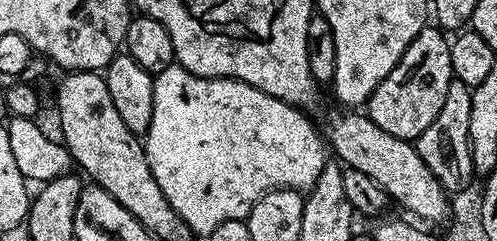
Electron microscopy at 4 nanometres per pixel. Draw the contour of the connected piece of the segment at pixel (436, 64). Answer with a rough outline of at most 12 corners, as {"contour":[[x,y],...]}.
{"contour":[[438,26],[413,37],[365,113],[418,139],[445,102],[451,45]]}

